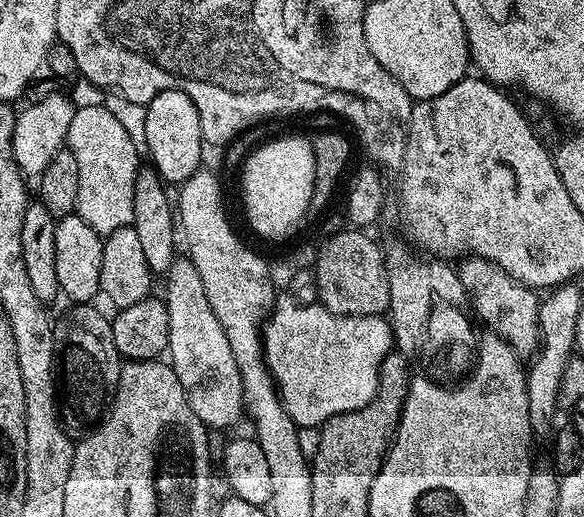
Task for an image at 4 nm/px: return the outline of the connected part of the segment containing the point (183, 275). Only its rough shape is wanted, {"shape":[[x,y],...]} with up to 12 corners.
{"shape":[[187,258],[165,283],[169,366],[208,429],[245,416],[243,379]]}

